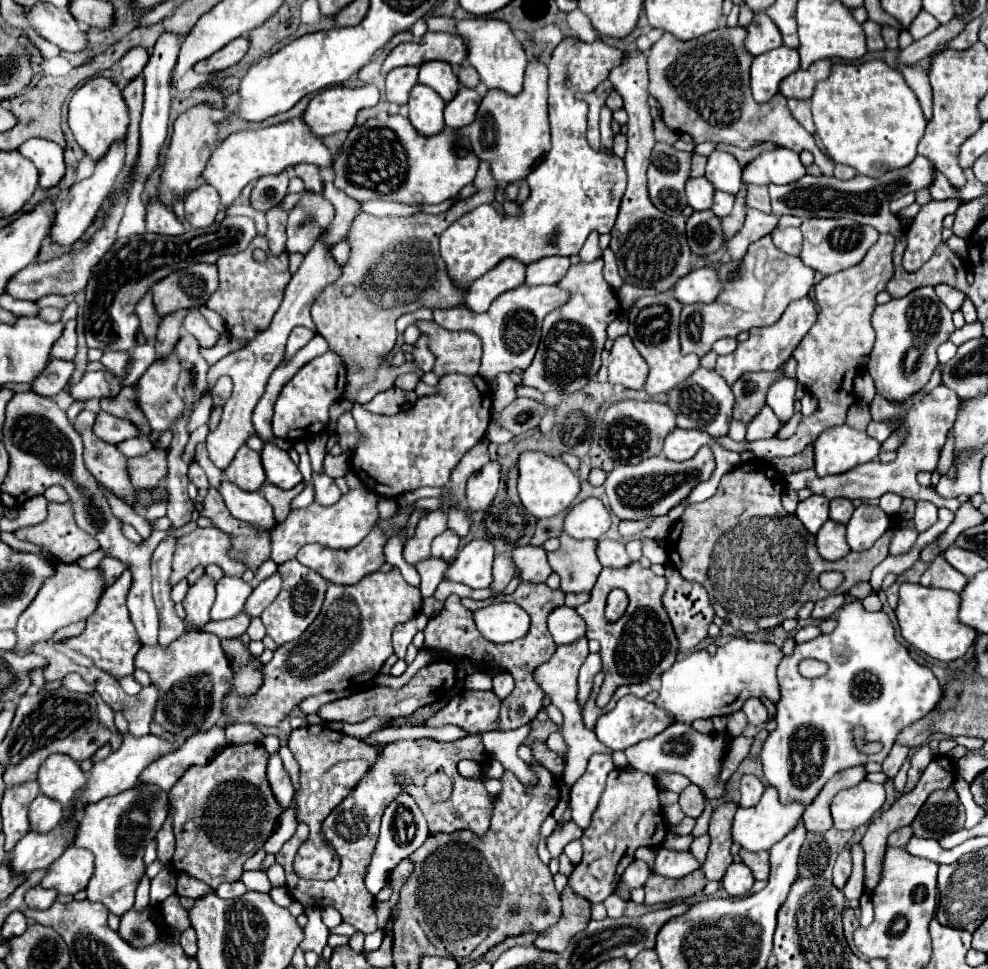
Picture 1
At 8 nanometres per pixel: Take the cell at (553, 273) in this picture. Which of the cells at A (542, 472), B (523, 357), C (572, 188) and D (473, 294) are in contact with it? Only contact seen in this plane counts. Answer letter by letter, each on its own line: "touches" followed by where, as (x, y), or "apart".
A: apart
B: touches (540, 284)
C: touches (548, 256)
D: touches (524, 275)

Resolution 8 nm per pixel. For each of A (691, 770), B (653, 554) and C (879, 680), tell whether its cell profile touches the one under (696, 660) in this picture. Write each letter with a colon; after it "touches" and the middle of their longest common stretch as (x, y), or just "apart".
A: touches (683, 722)
B: apart
C: touches (777, 679)

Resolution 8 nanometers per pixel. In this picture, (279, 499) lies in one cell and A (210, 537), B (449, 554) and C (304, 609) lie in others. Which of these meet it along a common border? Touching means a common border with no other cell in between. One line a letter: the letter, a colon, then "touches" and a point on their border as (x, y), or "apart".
A: apart
B: apart
C: apart

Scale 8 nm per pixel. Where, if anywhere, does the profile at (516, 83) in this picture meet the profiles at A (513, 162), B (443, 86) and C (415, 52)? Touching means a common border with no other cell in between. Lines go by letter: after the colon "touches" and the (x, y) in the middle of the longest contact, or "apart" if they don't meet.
A: touches (522, 85)
B: apart
C: touches (465, 43)

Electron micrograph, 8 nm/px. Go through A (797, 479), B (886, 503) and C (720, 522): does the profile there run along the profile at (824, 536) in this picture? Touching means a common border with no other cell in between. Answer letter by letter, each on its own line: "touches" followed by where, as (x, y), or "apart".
A: apart
B: apart
C: touches (825, 558)

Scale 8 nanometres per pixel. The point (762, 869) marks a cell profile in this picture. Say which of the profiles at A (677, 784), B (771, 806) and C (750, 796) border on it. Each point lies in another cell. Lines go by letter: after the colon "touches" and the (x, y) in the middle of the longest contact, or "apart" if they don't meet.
A: apart
B: touches (754, 851)
C: apart

